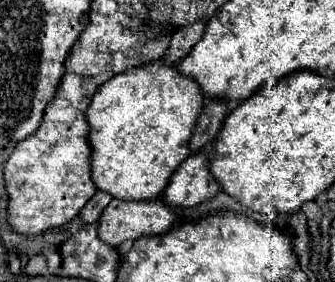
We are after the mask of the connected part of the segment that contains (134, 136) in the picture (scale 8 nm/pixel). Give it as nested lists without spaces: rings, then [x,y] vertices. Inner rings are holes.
[[[160,61],[108,79],[86,109],[96,189],[122,201],[162,197],[170,175],[188,157],[188,135],[202,109],[202,99],[196,81],[180,75],[174,65],[160,65]]]

